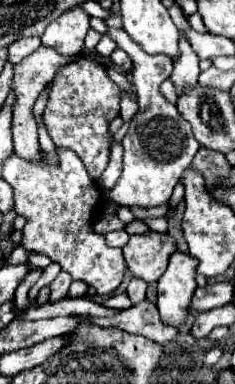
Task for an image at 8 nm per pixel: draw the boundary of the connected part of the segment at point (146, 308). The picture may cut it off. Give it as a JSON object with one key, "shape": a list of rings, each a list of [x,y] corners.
{"shape":[[[144,299],[142,303],[138,303],[130,309],[124,309],[116,317],[88,317],[88,319],[94,319],[96,325],[116,325],[128,333],[144,335],[160,345],[174,341],[178,335],[176,329],[172,329],[160,321],[156,303],[150,299]]]}

